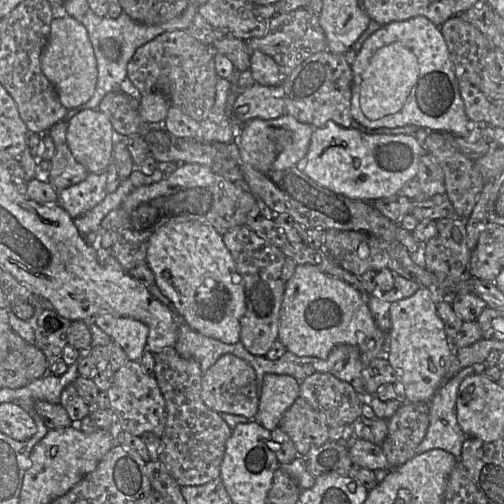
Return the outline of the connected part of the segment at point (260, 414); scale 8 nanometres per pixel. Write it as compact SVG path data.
M266 374L260 384L256 420L267 430L279 426L283 414L300 397L300 382L284 374Z

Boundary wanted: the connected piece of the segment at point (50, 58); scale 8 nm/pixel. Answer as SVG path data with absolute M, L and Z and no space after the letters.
M54 18L40 57L43 74L55 87L60 103L69 109L88 102L95 93L98 70L93 47L86 28L75 18Z

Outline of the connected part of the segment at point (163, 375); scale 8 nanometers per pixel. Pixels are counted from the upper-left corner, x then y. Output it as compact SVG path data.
M174 346L154 354L153 376L166 403L166 424L158 460L179 486L203 485L220 476L226 441L232 429L201 398L202 370L194 359L182 357Z

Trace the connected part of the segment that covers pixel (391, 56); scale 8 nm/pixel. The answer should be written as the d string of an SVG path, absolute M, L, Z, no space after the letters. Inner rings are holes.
M416 16L382 25L364 41L351 69L350 112L362 126L375 129L413 125L428 131L468 136L469 119L454 64L440 26L428 18Z

